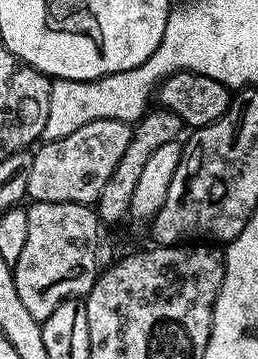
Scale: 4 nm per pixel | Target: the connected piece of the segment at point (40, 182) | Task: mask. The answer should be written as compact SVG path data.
M97 120L72 130L59 140L47 140L33 149L32 171L28 174L26 195L31 201L76 202L93 205L100 190L112 178L120 158L128 150L131 125L119 120Z

